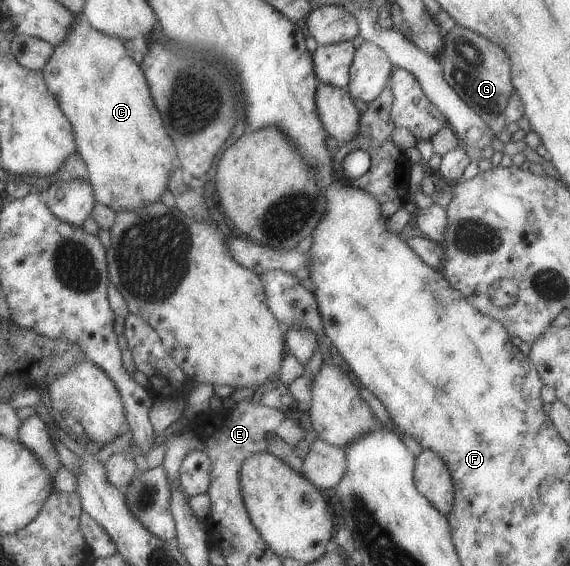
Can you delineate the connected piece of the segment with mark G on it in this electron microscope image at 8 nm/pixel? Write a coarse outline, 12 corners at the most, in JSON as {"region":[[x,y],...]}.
{"region":[[457,24],[443,33],[445,83],[496,136],[511,93],[507,55]]}

